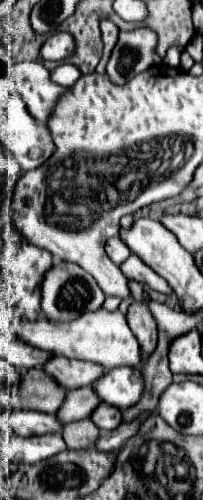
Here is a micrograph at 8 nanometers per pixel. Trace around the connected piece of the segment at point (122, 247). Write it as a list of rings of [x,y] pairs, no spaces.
[[[114,236],[114,238],[110,238],[110,240],[106,242],[106,254],[110,256],[110,260],[112,260],[116,266],[120,266],[132,252],[130,252],[130,248],[128,248],[118,236]]]

